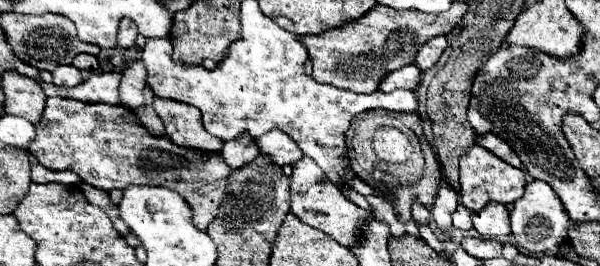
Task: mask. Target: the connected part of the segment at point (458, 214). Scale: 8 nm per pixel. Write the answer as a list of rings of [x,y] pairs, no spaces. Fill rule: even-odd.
[[[457,205],[455,213],[453,213],[453,225],[457,229],[473,229],[473,221],[471,221],[471,211],[463,205]]]

